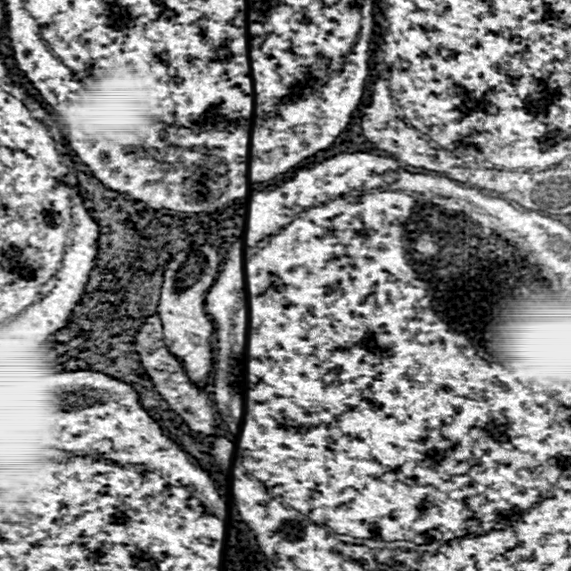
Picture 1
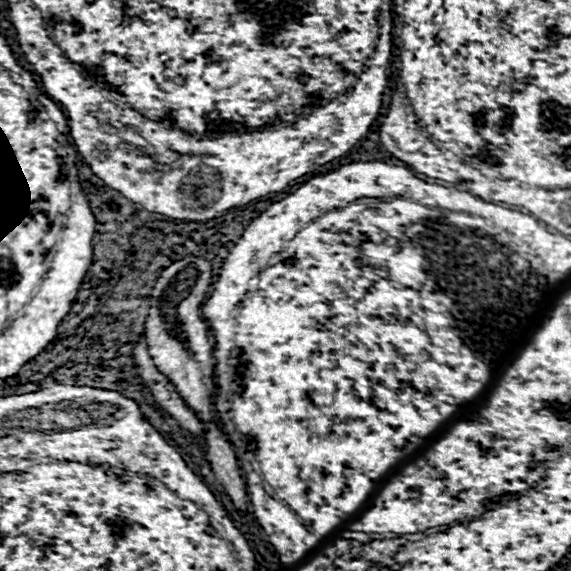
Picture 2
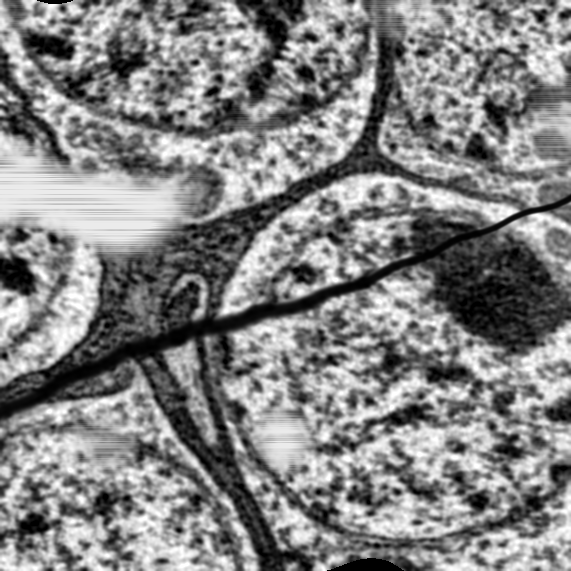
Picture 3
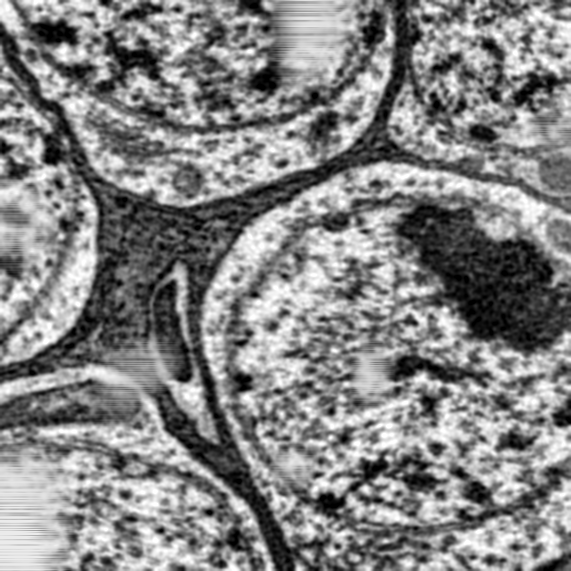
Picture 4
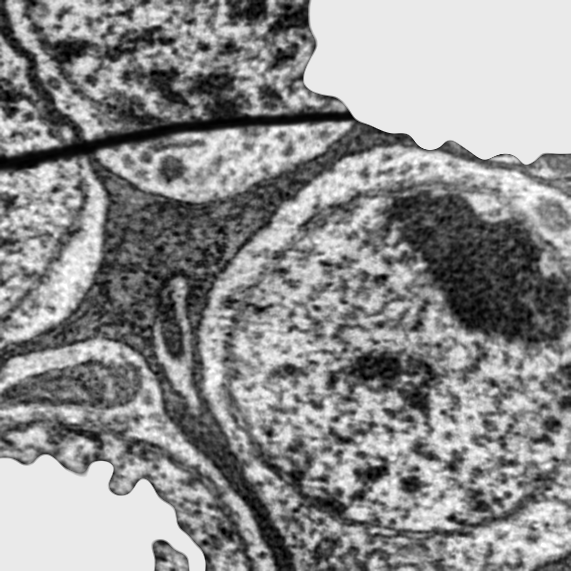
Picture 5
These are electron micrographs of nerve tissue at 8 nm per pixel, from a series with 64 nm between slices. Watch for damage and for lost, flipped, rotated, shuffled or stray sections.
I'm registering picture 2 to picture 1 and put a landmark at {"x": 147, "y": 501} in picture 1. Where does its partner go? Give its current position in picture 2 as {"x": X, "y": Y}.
{"x": 151, "y": 516}

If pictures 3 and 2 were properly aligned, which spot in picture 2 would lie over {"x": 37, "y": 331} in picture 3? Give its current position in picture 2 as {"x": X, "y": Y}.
{"x": 7, "y": 337}

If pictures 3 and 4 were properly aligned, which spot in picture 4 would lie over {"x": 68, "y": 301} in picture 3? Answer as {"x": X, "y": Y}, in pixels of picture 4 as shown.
{"x": 58, "y": 289}

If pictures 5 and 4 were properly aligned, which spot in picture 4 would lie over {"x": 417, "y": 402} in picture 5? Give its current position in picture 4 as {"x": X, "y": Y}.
{"x": 429, "y": 400}

